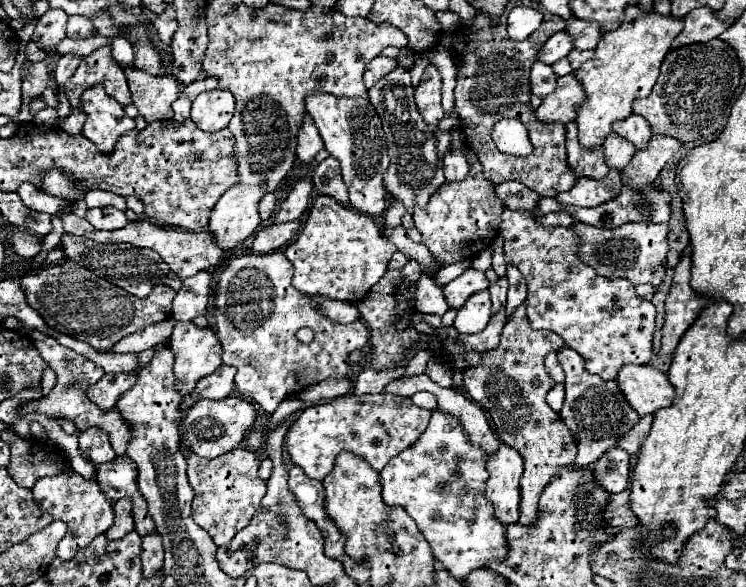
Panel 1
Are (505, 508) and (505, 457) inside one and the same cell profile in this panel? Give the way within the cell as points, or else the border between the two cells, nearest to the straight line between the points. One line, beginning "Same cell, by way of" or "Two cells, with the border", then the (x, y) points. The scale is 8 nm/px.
Same cell, by way of (500, 495)

